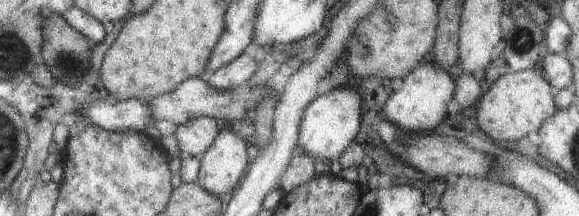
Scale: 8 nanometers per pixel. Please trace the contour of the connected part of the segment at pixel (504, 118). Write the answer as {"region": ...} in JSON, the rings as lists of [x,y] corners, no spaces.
{"region":[[[499,58],[487,65],[481,80],[484,92],[479,97],[478,108],[475,110],[477,126],[496,143],[497,141],[519,141],[532,131],[538,132],[544,121],[558,110],[555,104],[555,90],[540,73],[538,67],[512,72],[504,59]]]}

